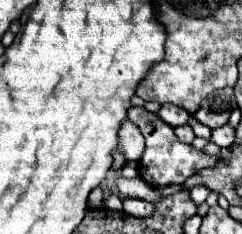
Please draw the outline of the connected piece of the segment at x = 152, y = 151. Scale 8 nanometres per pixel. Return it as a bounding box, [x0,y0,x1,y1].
[128,107,218,185]

